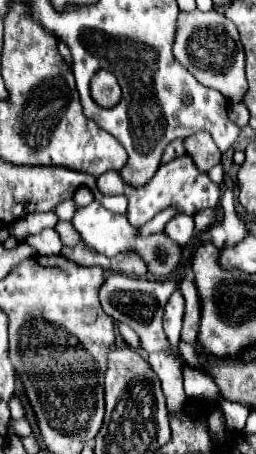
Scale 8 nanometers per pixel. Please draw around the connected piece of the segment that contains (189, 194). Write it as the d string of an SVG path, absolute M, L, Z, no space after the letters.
M183 155L183 157L177 157L173 159L171 163L167 165L161 165L157 169L157 173L153 175L153 179L143 185L143 187L127 187L123 185L121 181L121 175L117 171L109 171L109 173L103 173L99 179L99 189L105 193L105 195L125 195L129 199L129 209L127 209L127 219L133 227L141 227L145 225L147 221L151 221L159 211L163 211L165 207L169 205L177 205L181 209L181 213L197 213L199 209L205 209L205 207L217 207L219 203L219 197L221 197L220 185L215 185L207 173L201 173L193 161Z

